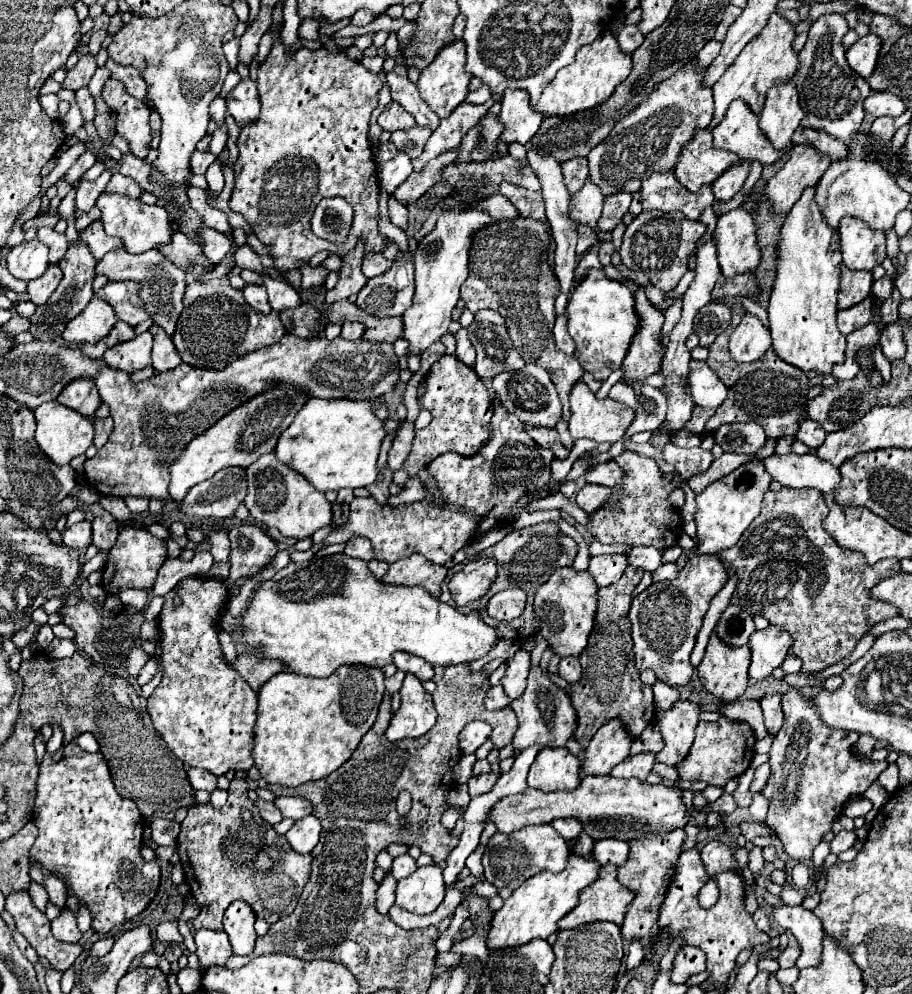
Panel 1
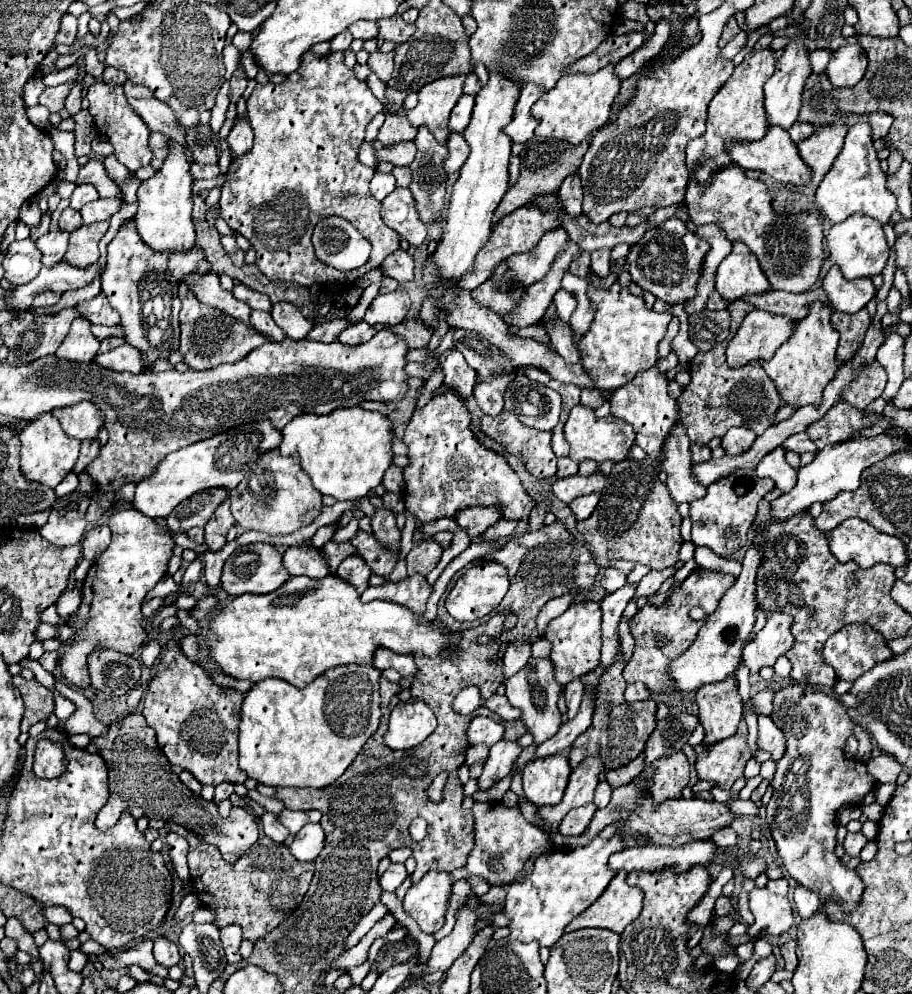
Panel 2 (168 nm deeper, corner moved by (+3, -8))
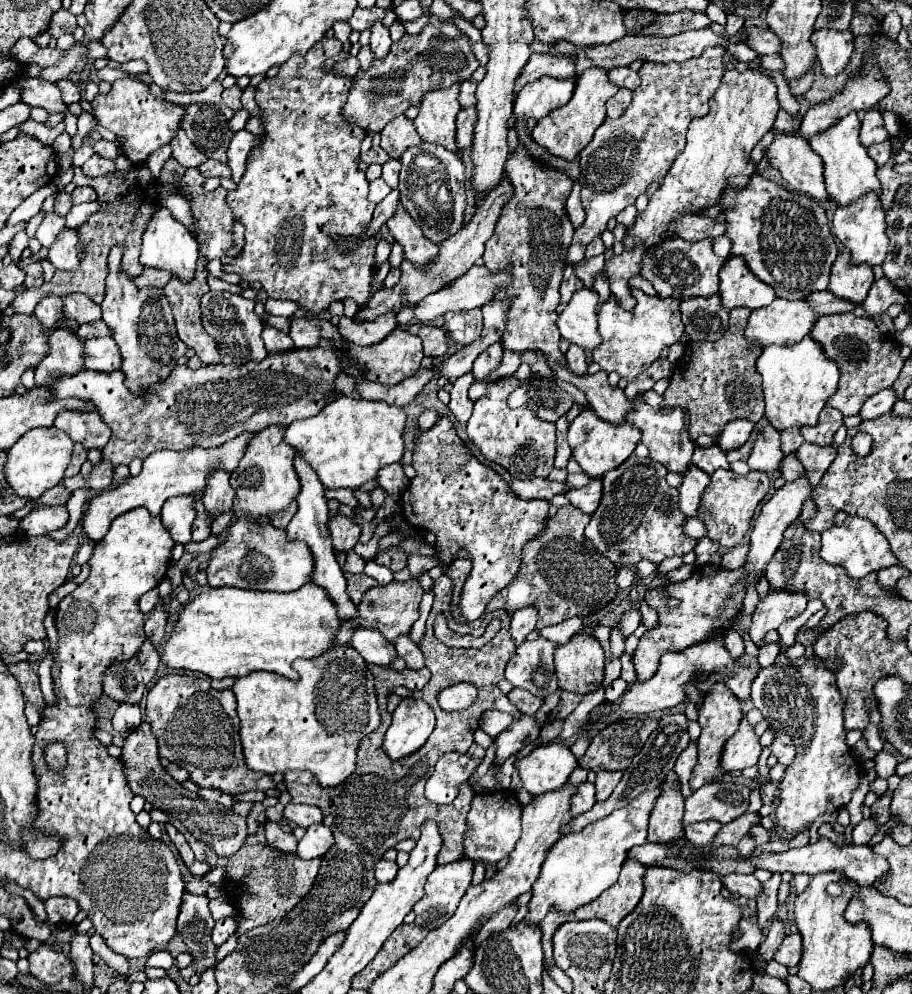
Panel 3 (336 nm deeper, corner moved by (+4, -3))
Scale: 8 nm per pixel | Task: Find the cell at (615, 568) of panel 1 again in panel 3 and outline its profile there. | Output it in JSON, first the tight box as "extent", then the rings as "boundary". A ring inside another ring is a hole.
{"extent":[616,567,636,589],"boundary":[[[620,567],[618,575],[616,575],[616,583],[618,583],[620,589],[634,585],[636,583],[636,571],[632,567]]]}

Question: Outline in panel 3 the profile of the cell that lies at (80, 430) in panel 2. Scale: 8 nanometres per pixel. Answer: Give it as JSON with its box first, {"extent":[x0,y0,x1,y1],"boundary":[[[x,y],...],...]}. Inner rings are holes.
{"extent":[54,411,110,451],"boundary":[[[62,411],[54,427],[66,431],[74,443],[82,443],[86,451],[98,449],[102,451],[110,439],[110,429],[100,419],[98,411]]]}

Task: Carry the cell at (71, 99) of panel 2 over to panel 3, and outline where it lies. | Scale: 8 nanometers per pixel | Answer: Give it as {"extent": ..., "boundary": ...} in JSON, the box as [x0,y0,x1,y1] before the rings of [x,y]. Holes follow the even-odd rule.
{"extent":[58,81,82,105],"boundary":[[[60,81],[60,83],[58,83],[58,89],[60,89],[62,101],[64,101],[66,105],[76,103],[76,101],[82,99],[82,89],[80,89],[80,85],[76,85],[76,83],[72,83],[72,81]]]}

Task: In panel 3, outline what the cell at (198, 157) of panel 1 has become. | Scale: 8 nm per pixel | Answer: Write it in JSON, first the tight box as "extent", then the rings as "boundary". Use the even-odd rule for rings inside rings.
{"extent":[198,159,230,177],"boundary":[[[208,159],[198,169],[204,177],[230,177],[230,167],[220,161],[214,161],[214,159]]]}

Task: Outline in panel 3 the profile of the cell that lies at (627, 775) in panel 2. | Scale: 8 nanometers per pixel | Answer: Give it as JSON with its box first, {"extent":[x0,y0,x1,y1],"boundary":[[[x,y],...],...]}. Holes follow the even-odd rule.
{"extent":[596,771,622,801],"boundary":[[[600,771],[596,775],[596,799],[598,801],[606,801],[610,797],[610,793],[614,791],[616,783],[620,781],[622,773],[616,771],[616,773],[610,773],[610,771]]]}

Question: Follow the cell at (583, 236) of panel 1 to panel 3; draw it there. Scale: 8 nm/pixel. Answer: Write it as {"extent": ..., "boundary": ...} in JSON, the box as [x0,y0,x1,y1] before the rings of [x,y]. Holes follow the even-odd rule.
{"extent":[560,265,582,303],"boundary":[[[568,265],[564,269],[564,279],[562,279],[562,285],[560,285],[560,301],[568,303],[570,297],[572,297],[572,293],[578,291],[578,289],[582,289],[582,281],[574,275],[574,267]]]}

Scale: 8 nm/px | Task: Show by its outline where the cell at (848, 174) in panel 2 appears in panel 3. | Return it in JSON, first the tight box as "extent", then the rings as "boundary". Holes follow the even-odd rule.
{"extent":[808,111,882,205],"boundary":[[[852,111],[846,117],[838,119],[828,131],[822,131],[820,135],[814,135],[808,143],[814,153],[818,153],[824,159],[824,177],[826,177],[826,189],[836,205],[848,205],[856,201],[858,197],[866,195],[868,191],[882,193],[880,181],[876,177],[876,163],[868,157],[868,151],[860,145],[858,139],[860,133],[860,119]]]}

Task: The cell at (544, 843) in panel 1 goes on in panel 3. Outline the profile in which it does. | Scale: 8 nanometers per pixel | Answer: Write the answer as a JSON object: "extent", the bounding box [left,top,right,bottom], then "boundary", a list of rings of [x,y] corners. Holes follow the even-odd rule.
{"extent":[464,789,522,865],"boundary":[[[500,789],[494,793],[474,795],[472,809],[468,811],[466,819],[466,833],[464,833],[464,857],[472,861],[482,861],[486,865],[494,865],[508,857],[522,833],[520,827],[522,805],[510,789]]]}

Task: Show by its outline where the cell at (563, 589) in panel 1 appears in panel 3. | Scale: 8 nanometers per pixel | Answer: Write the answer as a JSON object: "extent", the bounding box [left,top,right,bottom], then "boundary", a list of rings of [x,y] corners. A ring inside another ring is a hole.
{"extent":[554,627,604,695],"boundary":[[[584,627],[566,645],[560,645],[554,653],[558,687],[586,695],[588,687],[596,691],[604,681],[604,649],[590,635],[594,627]]]}

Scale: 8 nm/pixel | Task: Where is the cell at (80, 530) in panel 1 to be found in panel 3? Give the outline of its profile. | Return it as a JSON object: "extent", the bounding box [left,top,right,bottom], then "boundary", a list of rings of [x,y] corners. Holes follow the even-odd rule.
{"extent":[18,505,68,535],"boundary":[[[40,505],[32,509],[18,525],[20,535],[46,535],[50,531],[62,529],[68,523],[68,509],[66,507],[48,507]]]}

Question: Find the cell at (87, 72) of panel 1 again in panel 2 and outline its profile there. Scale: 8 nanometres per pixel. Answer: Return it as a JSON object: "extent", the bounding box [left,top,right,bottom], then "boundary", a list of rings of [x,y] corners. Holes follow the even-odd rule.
{"extent":[39,82,75,112],"boundary":[[[65,82],[65,84],[59,84],[55,88],[45,88],[45,92],[39,96],[39,104],[47,106],[51,112],[59,112],[73,86],[75,86],[75,82]]]}

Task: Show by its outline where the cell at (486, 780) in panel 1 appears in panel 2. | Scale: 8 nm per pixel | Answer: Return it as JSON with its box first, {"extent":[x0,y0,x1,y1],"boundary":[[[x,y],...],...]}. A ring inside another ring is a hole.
{"extent":[479,740,521,790],"boundary":[[[499,740],[489,754],[487,764],[483,766],[483,774],[479,776],[479,790],[489,790],[495,782],[503,780],[511,772],[513,760],[519,756],[521,748],[517,742],[503,742]]]}

